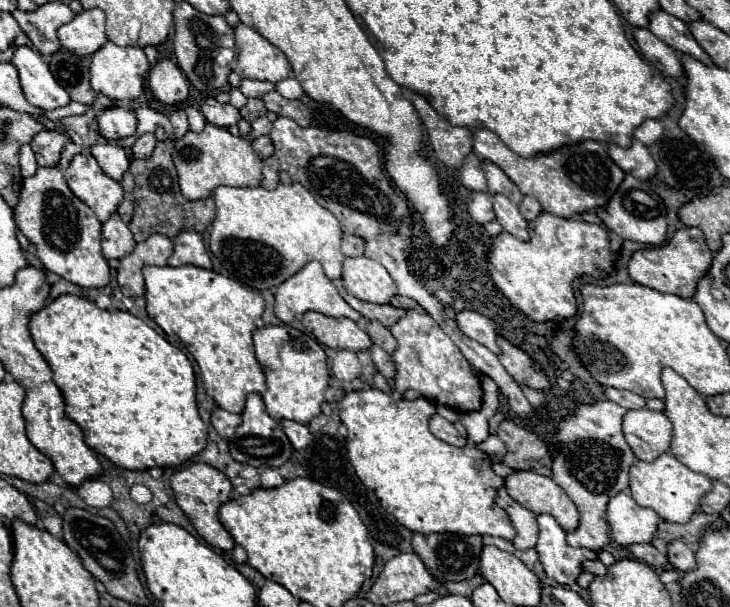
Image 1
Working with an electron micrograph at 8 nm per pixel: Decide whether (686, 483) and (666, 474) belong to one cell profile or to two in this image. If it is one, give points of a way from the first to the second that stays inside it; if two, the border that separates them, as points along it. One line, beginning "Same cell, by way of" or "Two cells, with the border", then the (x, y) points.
Same cell, by way of (674, 483)

